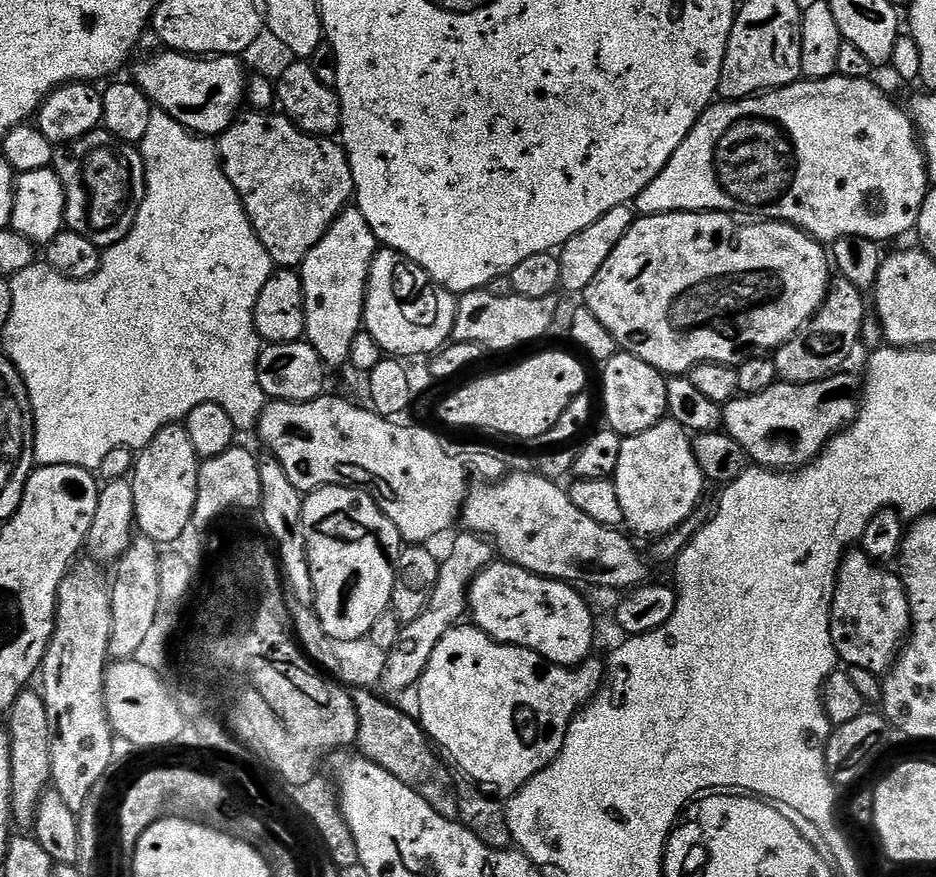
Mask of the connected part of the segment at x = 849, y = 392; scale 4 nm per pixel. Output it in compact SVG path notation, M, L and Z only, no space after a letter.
M833 374L825 380L809 384L786 384L777 382L753 396L737 396L735 400L723 405L722 428L747 454L753 465L769 470L795 470L815 460L828 441L838 432L843 432L860 415L858 399L858 380L852 376Z

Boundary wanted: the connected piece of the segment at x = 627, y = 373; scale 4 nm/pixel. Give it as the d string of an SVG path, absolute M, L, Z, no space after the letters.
M623 350L617 351L603 365L604 368L604 416L608 419L607 427L622 438L637 436L650 426L668 416L666 406L667 379L663 372L654 366L642 362L642 358L631 356Z

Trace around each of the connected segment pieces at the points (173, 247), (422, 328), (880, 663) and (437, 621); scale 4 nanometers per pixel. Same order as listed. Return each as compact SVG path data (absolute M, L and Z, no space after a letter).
M154 110L150 114L146 138L142 138L138 151L144 160L144 197L140 209L126 238L103 249L96 273L85 280L71 280L62 278L62 274L55 272L46 262L37 262L26 266L26 270L22 270L10 280L12 309L10 318L2 329L2 352L24 379L36 423L35 463L40 466L65 464L98 470L102 466L102 458L106 458L110 450L145 448L154 438L154 434L158 434L158 430L181 423L184 417L190 414L190 410L194 410L194 406L202 406L202 402L214 402L222 406L222 410L230 414L230 422L234 422L236 431L240 434L250 431L251 428L253 431L259 425L260 416L264 412L266 397L258 382L258 358L262 351L262 341L256 329L254 314L258 294L262 294L262 286L266 286L274 271L270 254L266 246L262 246L230 178L226 178L217 145L211 139L189 132L178 122L174 122L170 114Z
M377 251L368 275L368 297L364 300L363 327L392 358L431 357L449 343L457 297L436 284L412 260L400 252Z
M859 550L845 551L840 560L830 614L830 638L834 642L837 657L843 663L845 660L848 668L861 668L877 674L887 673L896 663L900 649L904 647L908 639L912 627L912 611L904 589L904 581L895 571L888 571L892 570L877 564L865 552Z
M467 530L461 531L461 536L457 538L456 545L452 548L452 553L448 557L443 557L440 573L438 574L438 582L434 586L434 594L430 598L430 602L426 606L426 610L422 610L422 614L418 614L418 618L414 622L403 625L399 630L400 637L396 640L396 645L387 653L387 660L384 663L384 671L382 675L382 684L385 684L390 691L396 692L399 688L408 688L419 681L420 676L426 670L426 662L430 662L430 654L434 654L434 646L438 646L438 642L445 636L451 628L457 627L465 619L468 607L468 590L472 587L472 580L488 567L494 560L494 548L487 539L482 535Z

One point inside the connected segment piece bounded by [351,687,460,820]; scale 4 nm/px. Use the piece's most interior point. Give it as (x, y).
(386, 735)

